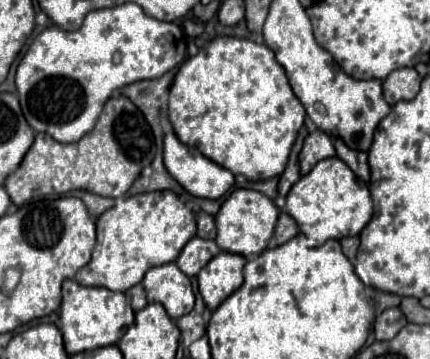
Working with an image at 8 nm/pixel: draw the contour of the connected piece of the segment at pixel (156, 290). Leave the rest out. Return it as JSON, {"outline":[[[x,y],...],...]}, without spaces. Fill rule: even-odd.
{"outline":[[[175,263],[151,267],[143,277],[143,287],[149,303],[161,303],[171,319],[177,319],[193,309],[195,295],[191,281]]]}

